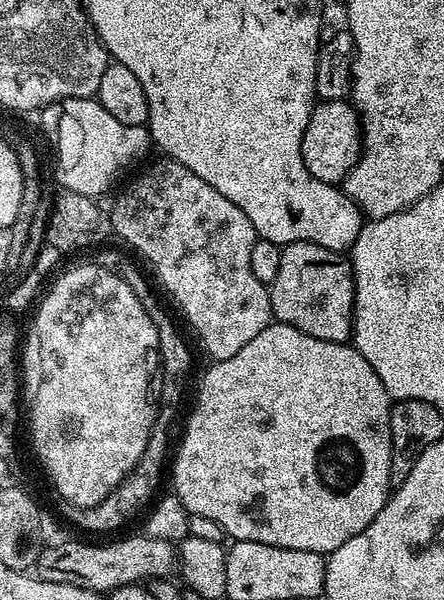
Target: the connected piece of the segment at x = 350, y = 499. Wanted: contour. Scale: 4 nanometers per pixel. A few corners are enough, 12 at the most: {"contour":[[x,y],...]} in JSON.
{"contour":[[274,320],[210,364],[173,493],[328,556],[390,499],[392,399]]}

